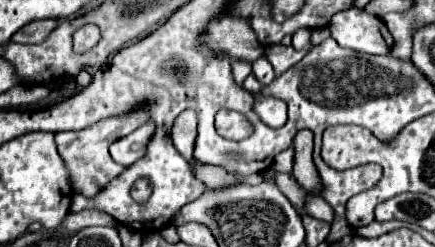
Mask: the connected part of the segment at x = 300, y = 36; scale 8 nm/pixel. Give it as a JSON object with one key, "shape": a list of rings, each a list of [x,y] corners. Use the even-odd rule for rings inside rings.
{"shape":[[[307,28],[297,30],[297,32],[293,34],[293,48],[295,48],[295,50],[301,50],[301,48],[309,46],[309,36],[311,36],[311,30],[307,30]]]}

